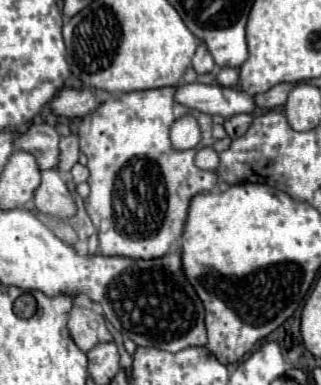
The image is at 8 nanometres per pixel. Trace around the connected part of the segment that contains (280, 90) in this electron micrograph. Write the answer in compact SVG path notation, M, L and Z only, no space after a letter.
M277 84L273 86L271 90L267 90L265 94L257 94L257 108L261 112L267 112L267 110L273 110L277 106L283 106L287 102L287 94L291 92L293 84Z

